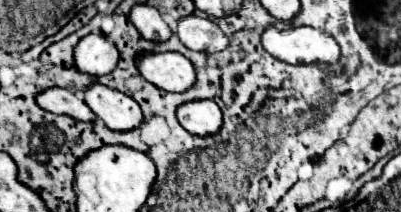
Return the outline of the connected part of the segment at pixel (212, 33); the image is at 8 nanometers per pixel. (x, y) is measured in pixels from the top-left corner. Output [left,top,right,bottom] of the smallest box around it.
[176,16,228,54]

